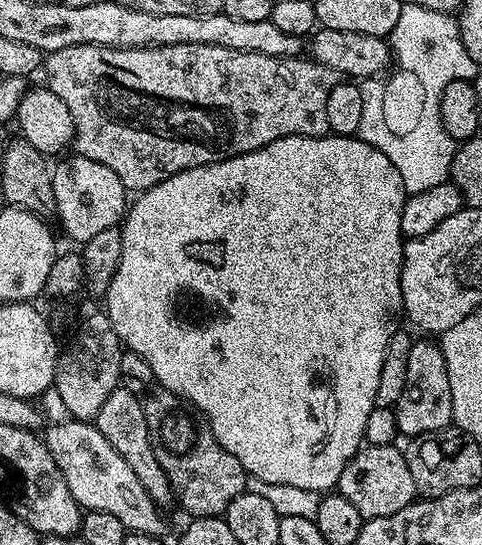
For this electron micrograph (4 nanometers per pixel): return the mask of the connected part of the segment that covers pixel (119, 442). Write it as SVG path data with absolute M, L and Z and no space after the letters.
M121 387L114 389L112 395L108 395L108 399L105 400L104 407L100 407L96 424L100 435L104 435L108 443L112 443L112 451L116 451L116 455L123 457L124 463L128 463L128 467L136 471L136 479L140 479L144 491L148 491L148 495L157 505L166 507L166 504L174 501L174 492L168 483L164 467L156 463L156 451L152 451L148 435L148 419L144 419L142 403L143 398L139 394Z

